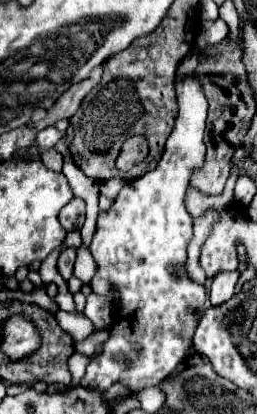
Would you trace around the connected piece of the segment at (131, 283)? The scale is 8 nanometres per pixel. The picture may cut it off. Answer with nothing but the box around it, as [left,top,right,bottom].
[80,75,208,391]

